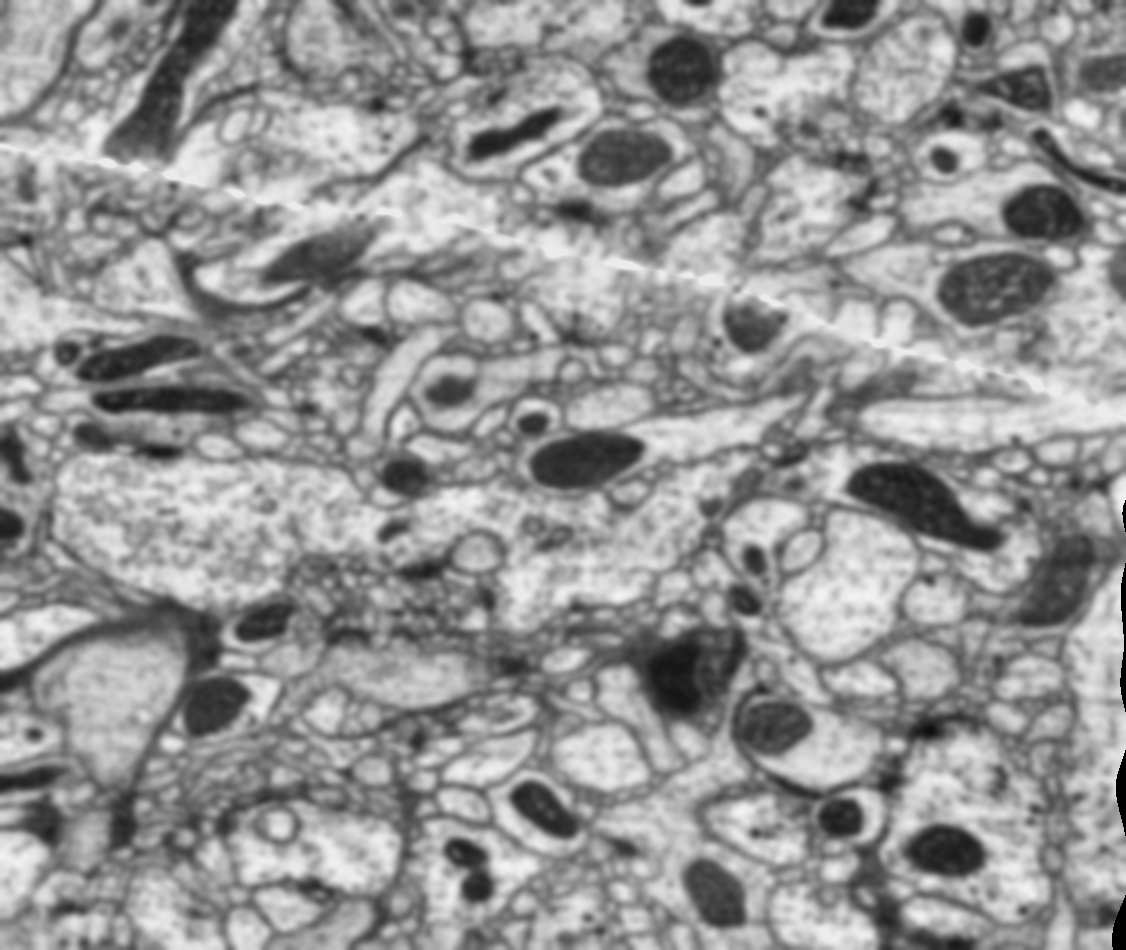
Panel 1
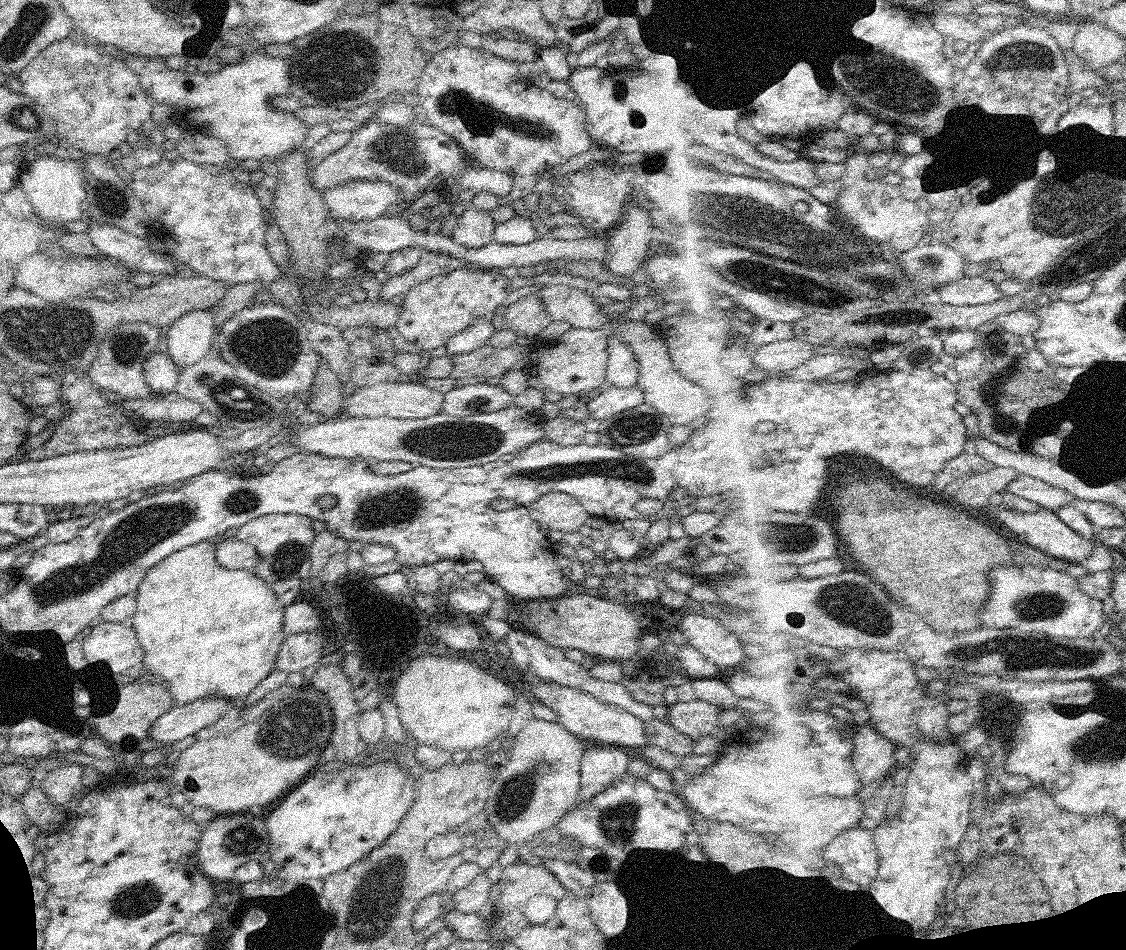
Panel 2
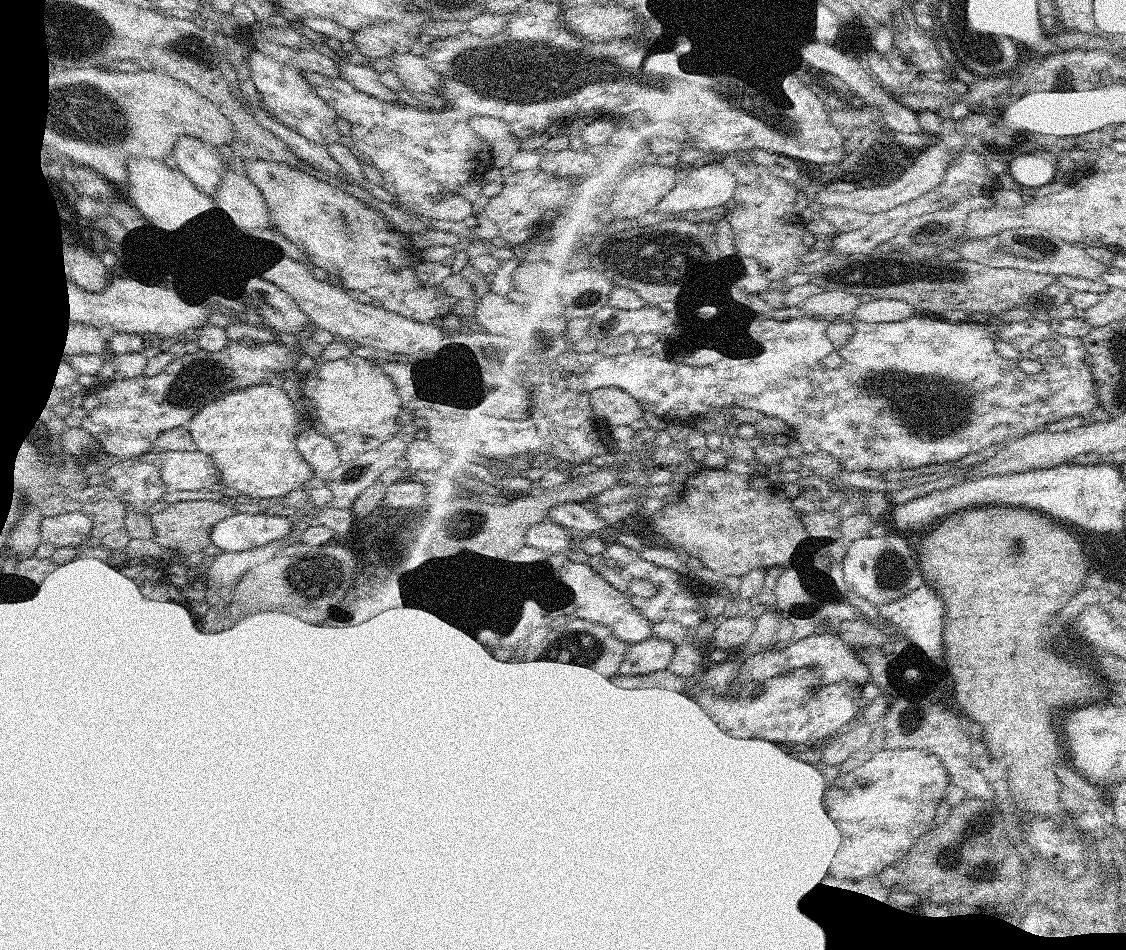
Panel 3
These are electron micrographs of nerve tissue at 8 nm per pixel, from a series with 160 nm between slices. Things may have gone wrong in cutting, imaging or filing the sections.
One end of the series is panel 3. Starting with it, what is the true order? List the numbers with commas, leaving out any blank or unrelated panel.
3, 1, 2

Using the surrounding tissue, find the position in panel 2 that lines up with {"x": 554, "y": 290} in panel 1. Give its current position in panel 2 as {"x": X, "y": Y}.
{"x": 459, "y": 293}

